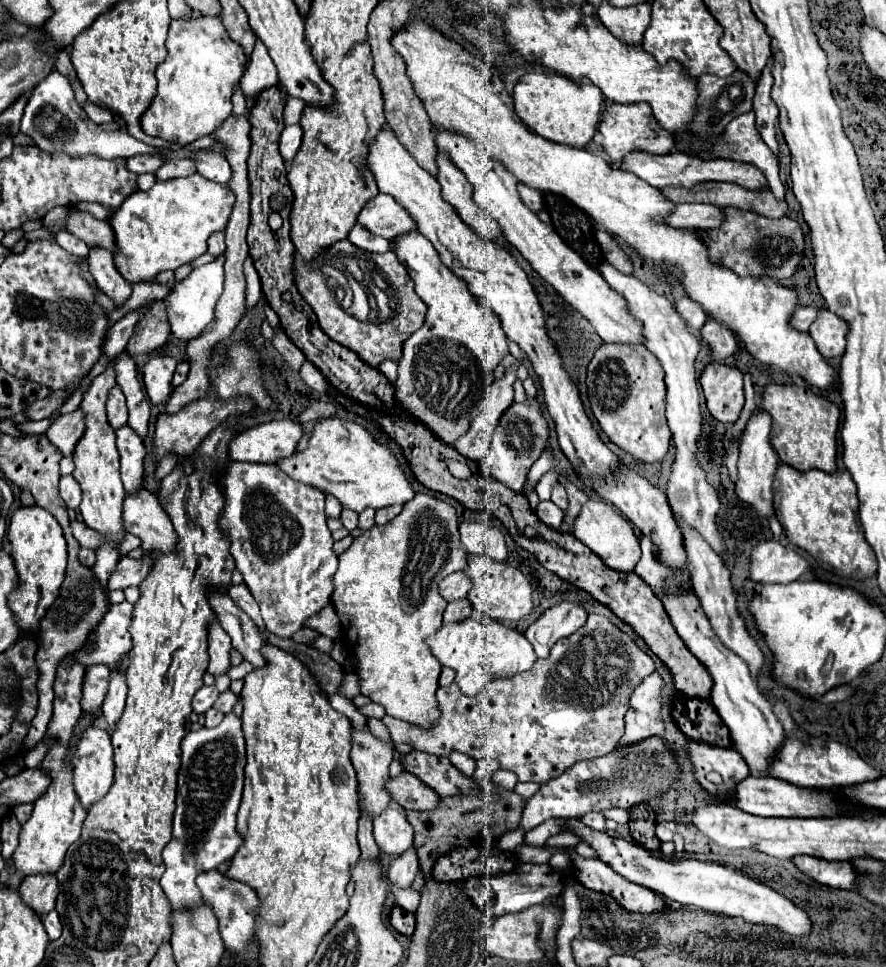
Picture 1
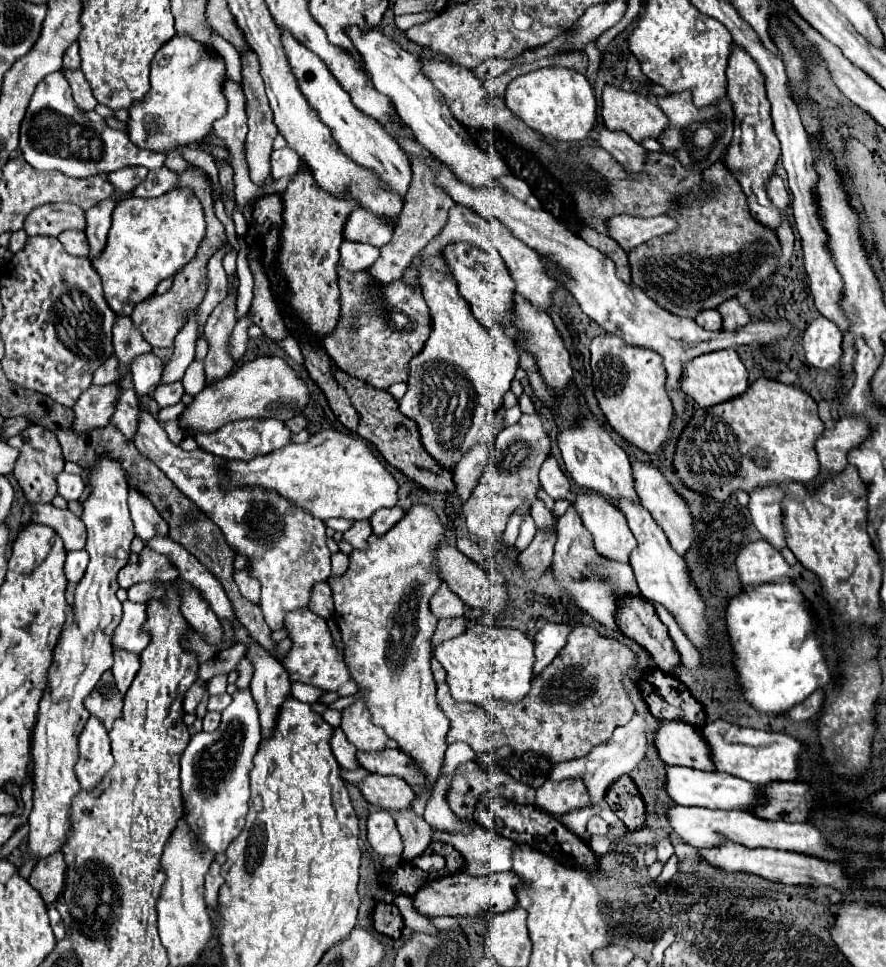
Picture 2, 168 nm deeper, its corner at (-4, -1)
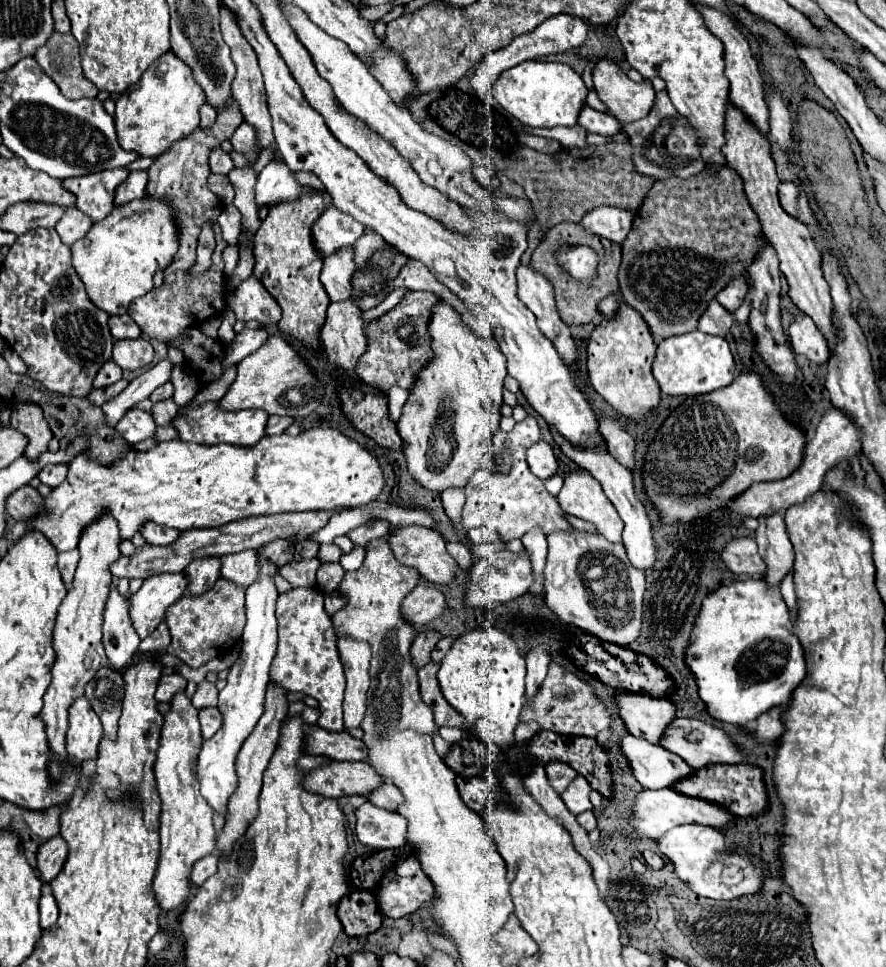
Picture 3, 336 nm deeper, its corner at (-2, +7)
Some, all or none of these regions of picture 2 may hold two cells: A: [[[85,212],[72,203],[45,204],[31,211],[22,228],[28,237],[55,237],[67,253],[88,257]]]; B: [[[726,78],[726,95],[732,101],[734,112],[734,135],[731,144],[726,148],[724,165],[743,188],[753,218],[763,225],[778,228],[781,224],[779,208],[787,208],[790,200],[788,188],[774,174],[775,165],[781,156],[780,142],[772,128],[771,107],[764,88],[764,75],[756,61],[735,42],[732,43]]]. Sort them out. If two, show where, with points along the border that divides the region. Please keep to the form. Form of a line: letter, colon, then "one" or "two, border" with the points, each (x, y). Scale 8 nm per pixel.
A: two, border (83, 231), (68, 229), (58, 238)
B: two, border (774, 174), (765, 182), (764, 189), (768, 198), (778, 208)

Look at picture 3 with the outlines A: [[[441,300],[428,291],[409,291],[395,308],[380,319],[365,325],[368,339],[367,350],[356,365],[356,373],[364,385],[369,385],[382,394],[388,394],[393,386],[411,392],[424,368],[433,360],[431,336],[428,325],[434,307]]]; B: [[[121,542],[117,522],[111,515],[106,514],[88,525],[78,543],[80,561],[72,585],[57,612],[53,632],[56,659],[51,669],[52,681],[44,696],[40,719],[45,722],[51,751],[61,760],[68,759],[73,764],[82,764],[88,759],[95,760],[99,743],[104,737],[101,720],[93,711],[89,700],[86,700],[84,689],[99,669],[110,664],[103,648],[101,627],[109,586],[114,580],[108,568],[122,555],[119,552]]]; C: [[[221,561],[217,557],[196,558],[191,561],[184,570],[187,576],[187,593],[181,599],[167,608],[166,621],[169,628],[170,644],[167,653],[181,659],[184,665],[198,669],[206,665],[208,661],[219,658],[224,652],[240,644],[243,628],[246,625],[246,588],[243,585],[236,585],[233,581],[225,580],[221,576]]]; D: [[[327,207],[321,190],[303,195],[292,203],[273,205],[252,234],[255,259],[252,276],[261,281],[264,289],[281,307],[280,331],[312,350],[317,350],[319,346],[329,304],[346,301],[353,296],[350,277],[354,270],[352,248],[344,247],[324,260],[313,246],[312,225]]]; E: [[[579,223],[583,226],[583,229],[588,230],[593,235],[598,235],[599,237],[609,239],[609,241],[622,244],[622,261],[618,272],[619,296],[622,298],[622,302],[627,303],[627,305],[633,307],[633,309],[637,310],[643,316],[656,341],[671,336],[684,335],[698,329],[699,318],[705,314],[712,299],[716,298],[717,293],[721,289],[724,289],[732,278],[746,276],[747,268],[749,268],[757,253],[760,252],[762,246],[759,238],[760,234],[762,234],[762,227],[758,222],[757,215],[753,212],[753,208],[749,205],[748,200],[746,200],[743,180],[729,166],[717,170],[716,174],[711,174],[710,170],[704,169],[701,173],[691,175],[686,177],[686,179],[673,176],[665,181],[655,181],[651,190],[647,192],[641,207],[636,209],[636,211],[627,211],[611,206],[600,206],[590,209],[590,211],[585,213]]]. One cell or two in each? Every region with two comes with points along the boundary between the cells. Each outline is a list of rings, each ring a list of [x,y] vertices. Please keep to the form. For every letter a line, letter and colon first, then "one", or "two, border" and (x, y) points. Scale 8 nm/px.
A: one
B: two, border (83, 695), (78, 696), (68, 707), (68, 720), (65, 731), (65, 752), (68, 758)
C: two, border (220, 576), (208, 588), (197, 595), (187, 594)
D: two, border (324, 260), (320, 268), (319, 280), (330, 302)
E: two, border (634, 211), (632, 225), (622, 243)

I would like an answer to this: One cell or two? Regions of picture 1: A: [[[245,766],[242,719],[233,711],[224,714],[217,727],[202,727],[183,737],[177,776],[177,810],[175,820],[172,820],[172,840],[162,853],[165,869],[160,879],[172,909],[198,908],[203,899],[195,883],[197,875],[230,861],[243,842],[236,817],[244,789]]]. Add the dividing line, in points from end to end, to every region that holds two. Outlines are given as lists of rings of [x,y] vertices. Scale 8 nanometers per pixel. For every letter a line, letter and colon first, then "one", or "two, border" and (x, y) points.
A: one

